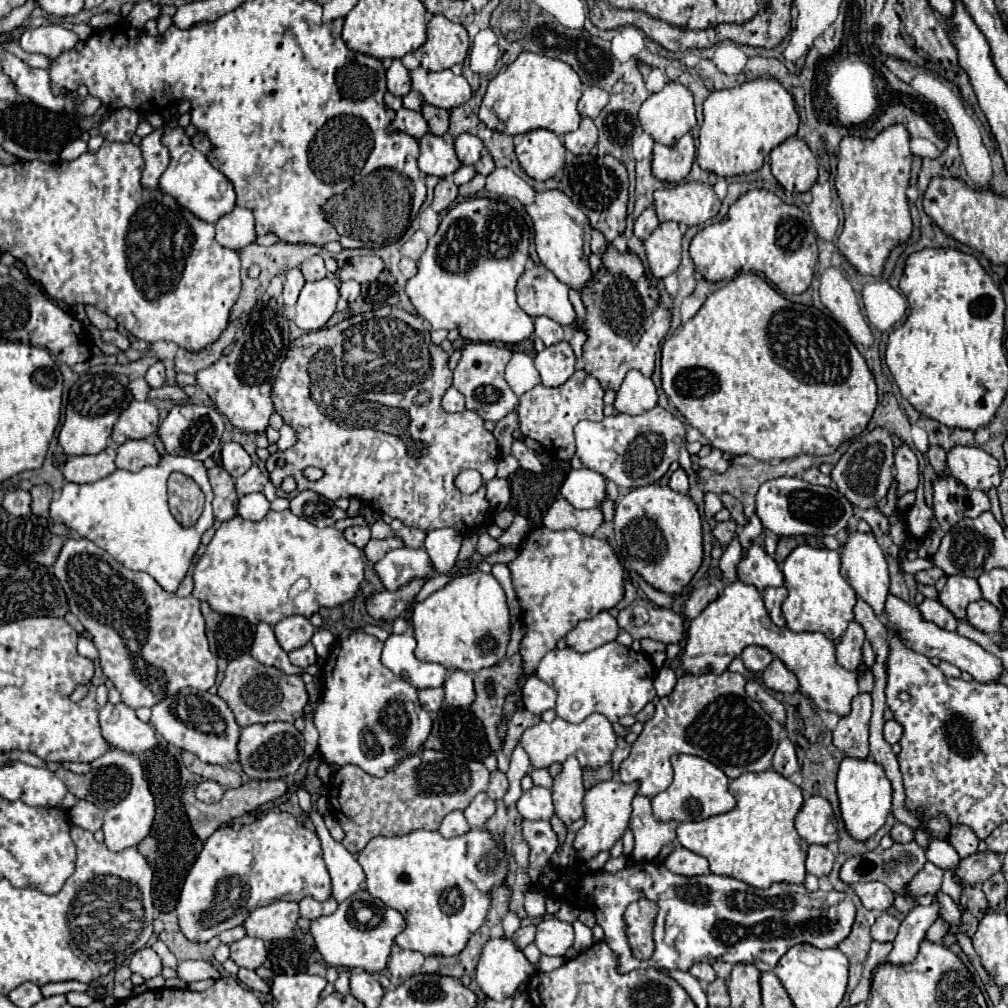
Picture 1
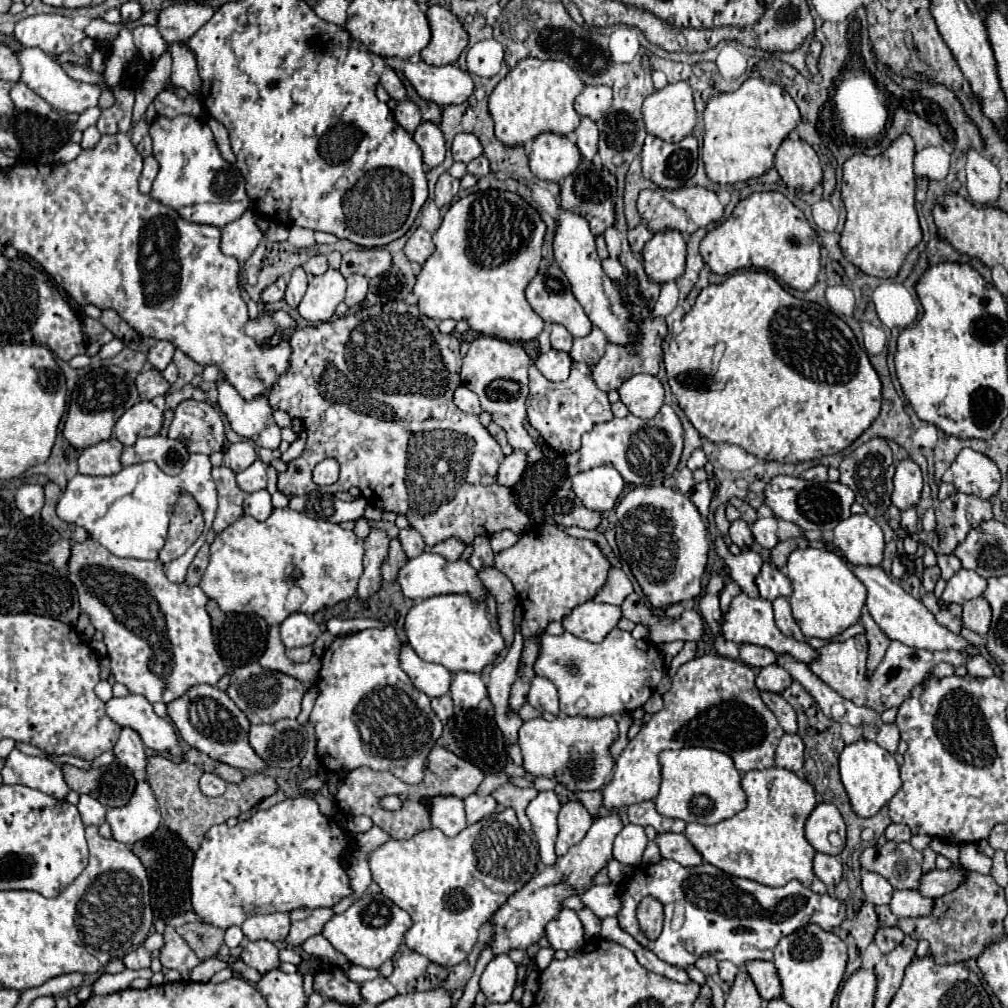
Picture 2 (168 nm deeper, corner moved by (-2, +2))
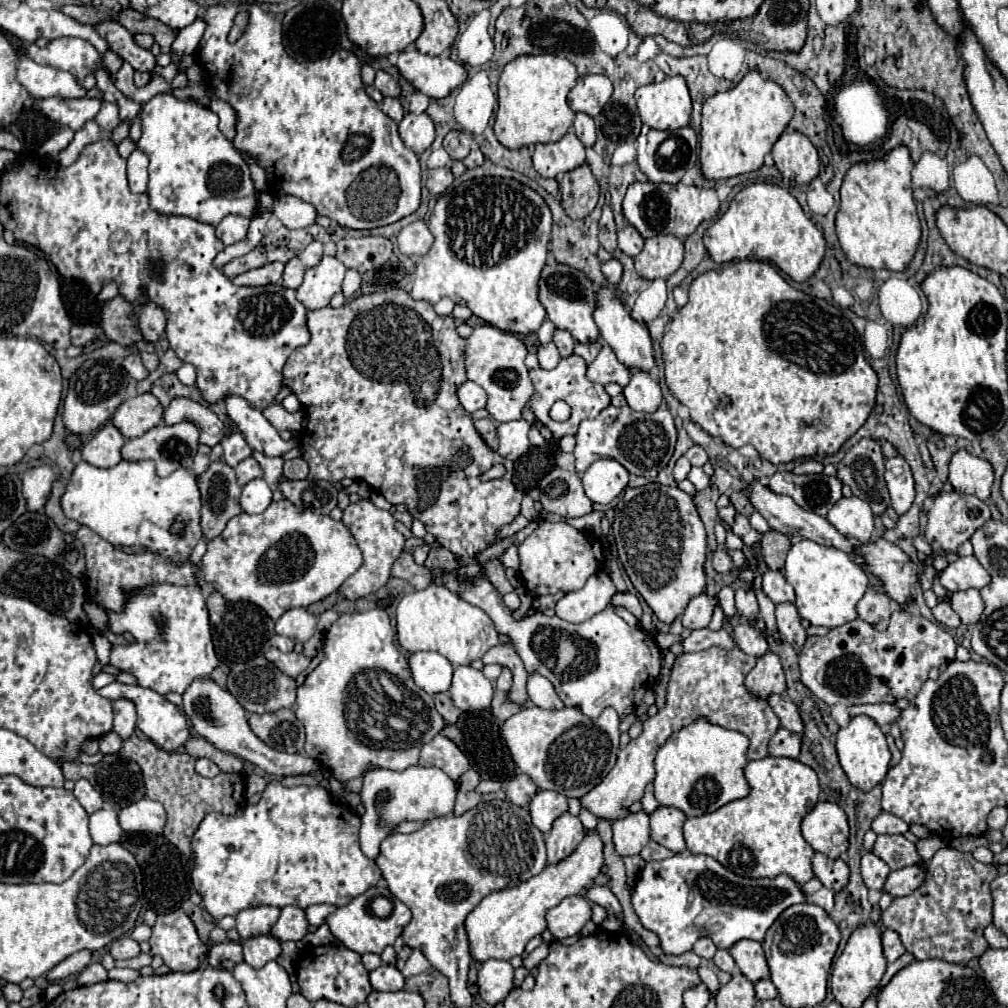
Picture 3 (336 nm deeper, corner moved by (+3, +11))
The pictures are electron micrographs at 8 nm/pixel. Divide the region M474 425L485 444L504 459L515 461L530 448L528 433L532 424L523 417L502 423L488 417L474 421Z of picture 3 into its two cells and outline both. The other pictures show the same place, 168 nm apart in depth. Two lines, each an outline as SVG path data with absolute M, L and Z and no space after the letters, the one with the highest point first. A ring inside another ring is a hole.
M482 418L474 421L477 433L483 438L485 444L493 451L498 450L498 439L496 435L496 423L493 418Z
M523 419L510 420L509 422L496 423L498 439L497 454L504 459L515 461L530 448L528 433L532 424Z

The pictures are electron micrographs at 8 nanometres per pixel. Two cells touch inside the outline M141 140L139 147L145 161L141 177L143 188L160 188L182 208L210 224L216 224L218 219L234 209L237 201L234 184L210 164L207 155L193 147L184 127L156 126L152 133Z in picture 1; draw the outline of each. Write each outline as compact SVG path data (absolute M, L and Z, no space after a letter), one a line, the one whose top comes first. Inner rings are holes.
M164 125L161 140L169 151L170 161L166 171L160 176L158 182L160 191L170 195L178 205L206 223L216 224L223 215L230 213L237 201L234 184L221 171L218 171L217 167L210 164L207 155L193 147L191 138L185 133L184 127Z
M156 126L152 133L141 139L142 142L139 145L145 161L141 177L142 186L145 189L157 189L160 176L169 165L170 154L167 147L162 144L162 133L163 127Z

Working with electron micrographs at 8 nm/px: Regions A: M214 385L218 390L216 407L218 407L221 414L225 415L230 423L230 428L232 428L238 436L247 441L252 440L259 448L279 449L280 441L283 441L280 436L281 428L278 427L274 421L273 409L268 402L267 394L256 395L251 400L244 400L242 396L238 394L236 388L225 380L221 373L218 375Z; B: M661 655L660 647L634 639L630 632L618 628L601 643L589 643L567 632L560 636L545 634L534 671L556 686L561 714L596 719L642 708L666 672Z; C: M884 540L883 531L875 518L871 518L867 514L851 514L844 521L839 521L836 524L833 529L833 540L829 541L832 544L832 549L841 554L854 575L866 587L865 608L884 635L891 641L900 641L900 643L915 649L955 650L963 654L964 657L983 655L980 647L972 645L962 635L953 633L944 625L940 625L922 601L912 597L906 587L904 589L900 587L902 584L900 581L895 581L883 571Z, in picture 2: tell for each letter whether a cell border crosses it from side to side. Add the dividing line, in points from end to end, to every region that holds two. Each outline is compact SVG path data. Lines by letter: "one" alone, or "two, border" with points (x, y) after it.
A: one
B: one
C: two, border (848, 564), (865, 565), (881, 566)

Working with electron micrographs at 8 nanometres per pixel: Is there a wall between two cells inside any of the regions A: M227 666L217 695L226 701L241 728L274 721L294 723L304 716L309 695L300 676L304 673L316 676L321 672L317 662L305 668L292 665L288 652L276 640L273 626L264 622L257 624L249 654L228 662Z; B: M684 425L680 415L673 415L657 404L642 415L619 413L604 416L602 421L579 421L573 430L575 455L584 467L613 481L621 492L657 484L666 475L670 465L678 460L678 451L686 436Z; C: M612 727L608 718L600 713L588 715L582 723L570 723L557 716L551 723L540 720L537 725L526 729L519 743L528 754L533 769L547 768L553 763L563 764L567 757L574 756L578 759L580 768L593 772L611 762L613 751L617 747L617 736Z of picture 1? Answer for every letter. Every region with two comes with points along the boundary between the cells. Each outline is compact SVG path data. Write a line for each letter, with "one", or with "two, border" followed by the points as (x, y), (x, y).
A: two, border (248, 654), (263, 664), (275, 666), (287, 674), (297, 674), (299, 676)
B: one
C: one

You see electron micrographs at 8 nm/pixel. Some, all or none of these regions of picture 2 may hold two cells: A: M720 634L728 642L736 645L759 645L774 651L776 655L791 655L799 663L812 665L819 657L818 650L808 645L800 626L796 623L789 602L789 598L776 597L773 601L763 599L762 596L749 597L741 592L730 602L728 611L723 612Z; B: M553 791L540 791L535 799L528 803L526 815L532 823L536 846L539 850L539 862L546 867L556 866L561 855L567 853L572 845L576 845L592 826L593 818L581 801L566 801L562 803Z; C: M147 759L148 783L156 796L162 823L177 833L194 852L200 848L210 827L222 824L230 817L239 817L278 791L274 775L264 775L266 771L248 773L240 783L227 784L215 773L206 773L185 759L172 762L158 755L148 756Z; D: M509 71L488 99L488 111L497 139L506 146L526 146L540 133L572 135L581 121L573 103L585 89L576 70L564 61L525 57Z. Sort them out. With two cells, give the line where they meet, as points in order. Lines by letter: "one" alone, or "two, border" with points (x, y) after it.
A: two, border (771, 602), (775, 624), (785, 634), (793, 636), (798, 640), (805, 640)
B: two, border (561, 804), (556, 817), (557, 835), (554, 844), (555, 853), (558, 857)
C: two, border (205, 772), (198, 780), (198, 787), (208, 796), (219, 796), (223, 793), (227, 784)
D: one

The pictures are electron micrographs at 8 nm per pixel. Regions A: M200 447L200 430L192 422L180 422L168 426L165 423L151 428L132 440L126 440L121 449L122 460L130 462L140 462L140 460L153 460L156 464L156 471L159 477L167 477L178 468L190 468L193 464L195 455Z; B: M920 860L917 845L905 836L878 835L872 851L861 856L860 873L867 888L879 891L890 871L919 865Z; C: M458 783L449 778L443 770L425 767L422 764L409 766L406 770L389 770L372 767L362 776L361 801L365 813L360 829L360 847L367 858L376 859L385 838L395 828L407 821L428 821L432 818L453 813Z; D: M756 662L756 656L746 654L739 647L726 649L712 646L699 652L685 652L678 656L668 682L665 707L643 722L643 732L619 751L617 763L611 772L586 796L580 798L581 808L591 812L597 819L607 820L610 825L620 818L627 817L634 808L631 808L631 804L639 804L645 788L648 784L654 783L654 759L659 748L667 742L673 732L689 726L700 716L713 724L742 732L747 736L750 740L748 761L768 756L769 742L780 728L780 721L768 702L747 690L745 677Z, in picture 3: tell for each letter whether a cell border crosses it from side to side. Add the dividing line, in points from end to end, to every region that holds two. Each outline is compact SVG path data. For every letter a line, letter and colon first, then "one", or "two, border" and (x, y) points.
A: one
B: two, border (871, 851), (878, 855), (890, 870)
C: one
D: one

